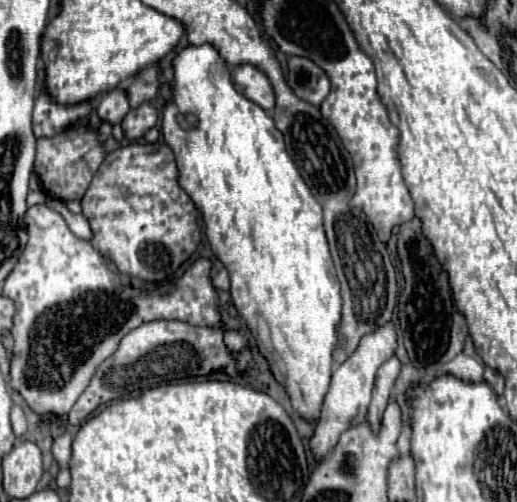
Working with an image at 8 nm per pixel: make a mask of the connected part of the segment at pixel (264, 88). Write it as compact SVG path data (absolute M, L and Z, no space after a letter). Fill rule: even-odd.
M241 64L231 70L231 82L239 94L261 106L263 110L271 110L275 106L275 94L267 74L263 74L257 66Z

